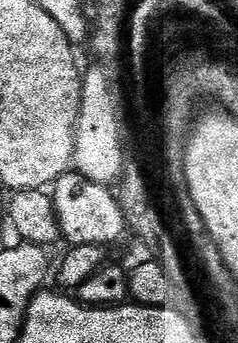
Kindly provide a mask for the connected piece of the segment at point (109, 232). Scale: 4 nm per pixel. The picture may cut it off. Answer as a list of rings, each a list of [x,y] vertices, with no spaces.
[[[70,170],[57,179],[51,195],[57,210],[62,239],[68,241],[67,244],[72,247],[106,246],[105,244],[119,241],[128,231],[120,199],[108,185],[91,182],[81,173]]]

